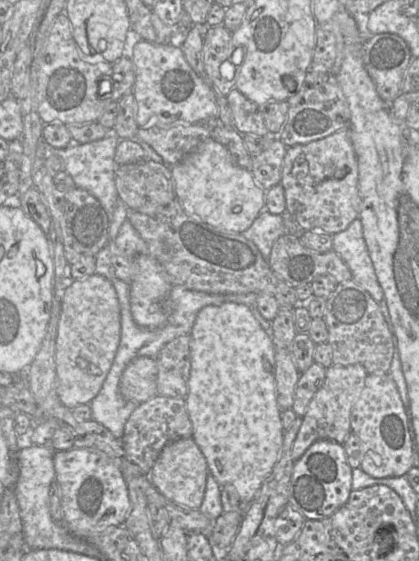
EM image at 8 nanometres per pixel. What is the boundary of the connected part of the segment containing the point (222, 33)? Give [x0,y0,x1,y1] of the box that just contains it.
[202,24,236,97]

